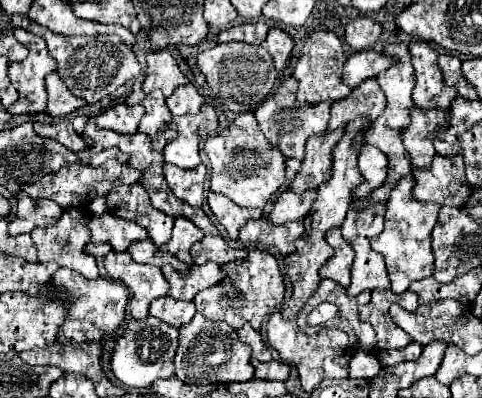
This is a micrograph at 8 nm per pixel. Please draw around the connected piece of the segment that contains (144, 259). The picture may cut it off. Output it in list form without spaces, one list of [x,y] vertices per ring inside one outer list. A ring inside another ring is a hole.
[[[145,238],[145,242],[135,242],[133,246],[129,246],[127,250],[135,262],[141,264],[151,264],[151,266],[163,266],[163,264],[171,264],[177,272],[187,272],[189,266],[185,266],[183,262],[179,262],[177,258],[173,258],[173,254],[169,252],[161,252],[151,238]]]

